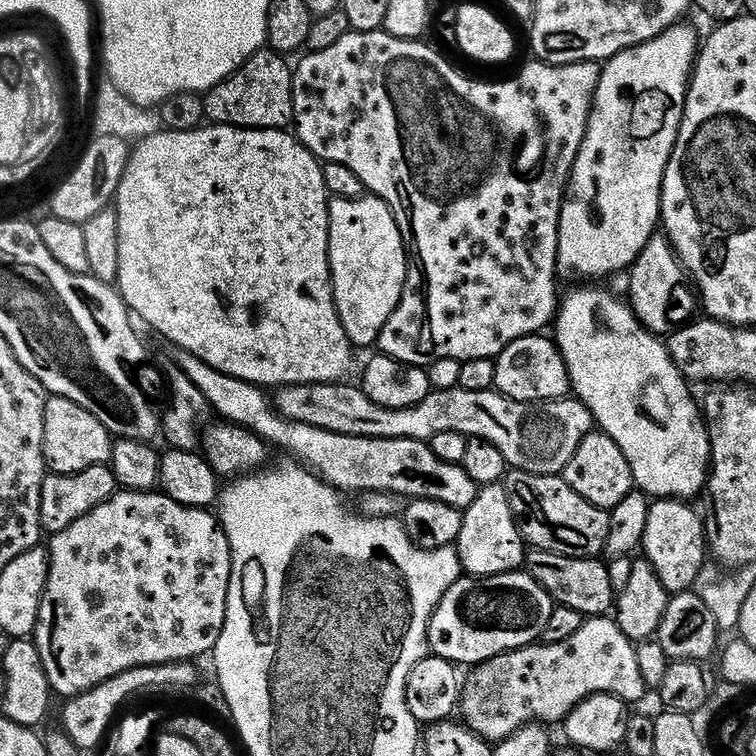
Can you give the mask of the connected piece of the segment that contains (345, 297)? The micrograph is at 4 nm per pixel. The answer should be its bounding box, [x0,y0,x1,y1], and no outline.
[328,194,409,349]

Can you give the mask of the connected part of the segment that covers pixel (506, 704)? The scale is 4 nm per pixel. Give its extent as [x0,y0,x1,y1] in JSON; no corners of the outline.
[459,618,646,742]

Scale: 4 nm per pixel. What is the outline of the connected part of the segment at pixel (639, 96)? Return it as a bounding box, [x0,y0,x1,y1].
[558,22,698,276]

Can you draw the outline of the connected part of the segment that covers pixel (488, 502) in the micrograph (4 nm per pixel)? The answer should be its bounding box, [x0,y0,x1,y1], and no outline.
[456,483,526,577]

